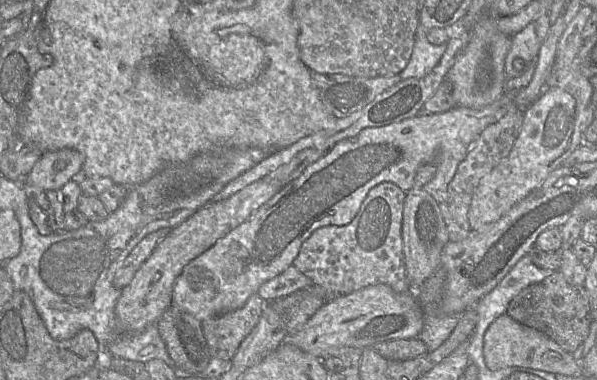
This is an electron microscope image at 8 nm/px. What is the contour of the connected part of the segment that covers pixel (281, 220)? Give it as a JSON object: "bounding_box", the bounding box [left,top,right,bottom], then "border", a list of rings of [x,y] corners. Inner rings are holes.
{"bounding_box":[172,94,514,322],"border":[[[505,94],[500,100],[481,109],[455,107],[438,114],[418,115],[386,126],[365,128],[355,137],[338,142],[320,159],[306,167],[299,177],[287,183],[269,201],[255,210],[244,222],[189,262],[174,283],[172,305],[190,313],[200,322],[241,308],[250,296],[257,293],[264,282],[292,266],[302,243],[314,230],[328,225],[349,224],[358,213],[368,192],[378,184],[394,183],[408,192],[412,189],[417,170],[422,165],[436,166],[435,176],[424,186],[424,190],[438,204],[444,203],[448,199],[448,185],[473,142],[486,127],[510,111],[514,111],[513,96]]]}

